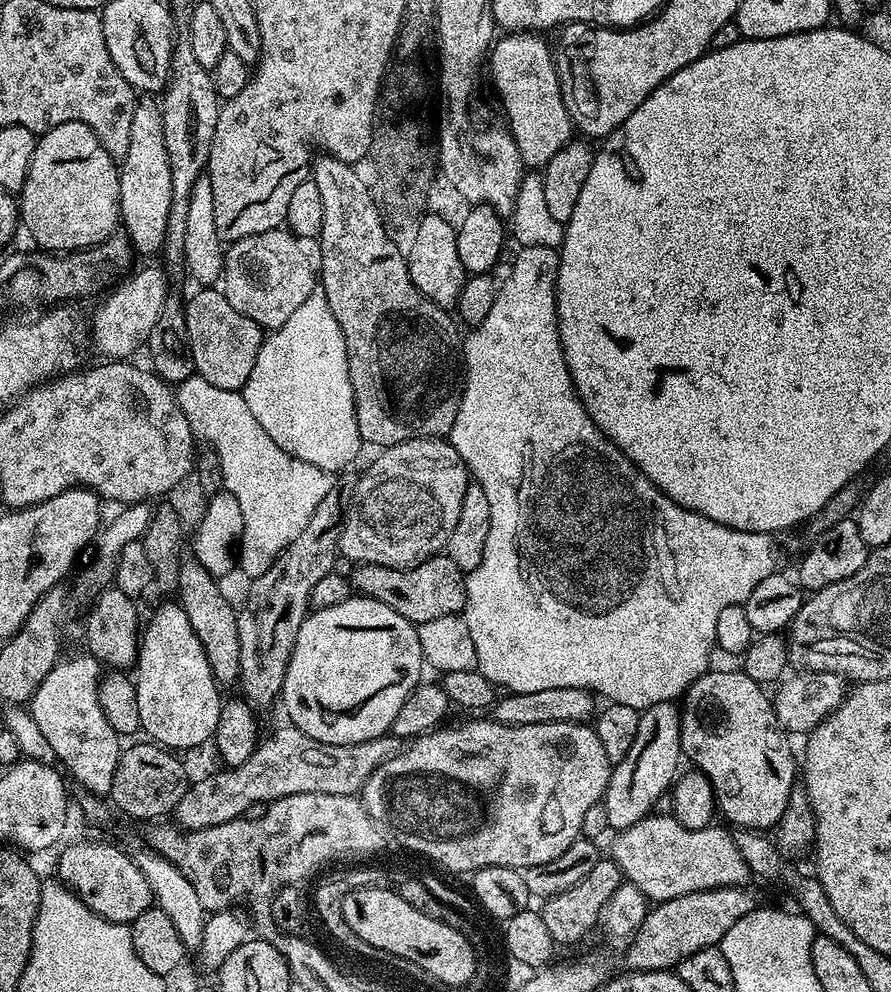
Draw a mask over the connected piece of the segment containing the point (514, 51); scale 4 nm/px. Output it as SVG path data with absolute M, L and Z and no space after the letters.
M508 32L504 37L497 39L490 49L486 64L492 67L492 84L500 95L500 104L508 115L507 127L516 139L516 145L523 159L525 167L532 170L543 169L562 146L566 146L574 136L574 125L570 114L564 105L564 99L560 93L560 74L554 52L548 49L543 35L534 32Z

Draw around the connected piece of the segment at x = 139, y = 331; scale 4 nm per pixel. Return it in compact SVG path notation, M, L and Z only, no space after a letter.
M144 268L138 271L132 278L128 279L116 292L112 293L98 308L94 314L94 334L96 346L100 353L106 355L110 360L129 359L139 347L147 343L151 327L157 322L158 314L165 304L170 289L165 274L158 268Z

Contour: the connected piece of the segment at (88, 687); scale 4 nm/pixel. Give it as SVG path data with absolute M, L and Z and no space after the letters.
M81 654L69 660L61 659L37 686L30 699L30 711L38 730L42 730L42 738L50 742L57 761L64 763L63 771L72 775L85 793L104 798L112 791L122 740L114 726L106 722L106 714L102 714L98 702L101 679L102 665L93 656Z

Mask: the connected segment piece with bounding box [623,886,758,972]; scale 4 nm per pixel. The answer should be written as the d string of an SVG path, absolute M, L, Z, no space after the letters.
M744 886L735 888L715 888L682 894L678 898L661 900L649 907L642 926L636 935L627 941L628 949L624 952L624 968L633 972L662 972L675 969L690 954L698 954L698 950L715 948L721 938L738 922L738 918L746 918L758 906L758 900L748 893Z

